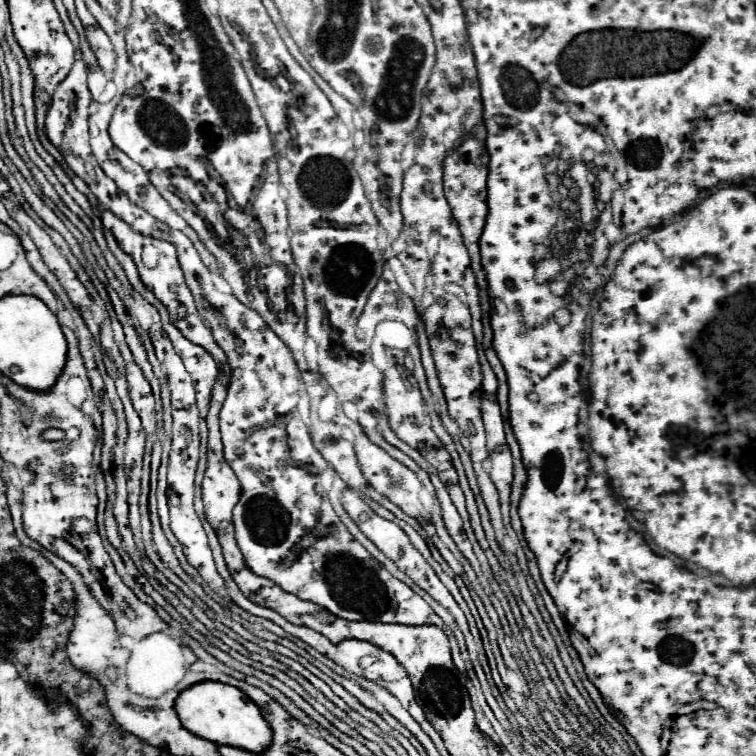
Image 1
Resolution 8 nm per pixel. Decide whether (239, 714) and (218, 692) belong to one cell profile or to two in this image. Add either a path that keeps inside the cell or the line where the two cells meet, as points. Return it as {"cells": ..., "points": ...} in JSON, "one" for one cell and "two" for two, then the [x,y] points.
{"cells":"one","points":[[226,705]]}

